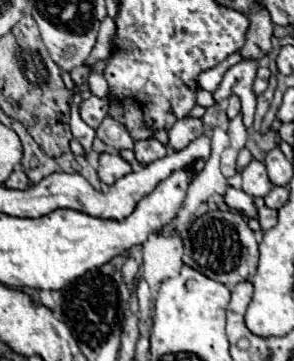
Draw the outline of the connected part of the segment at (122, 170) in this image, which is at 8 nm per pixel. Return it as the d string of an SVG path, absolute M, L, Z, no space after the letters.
M105 152L99 156L99 170L97 172L99 172L101 182L111 186L111 184L115 184L115 180L129 174L131 166L121 156L117 156L113 152Z

